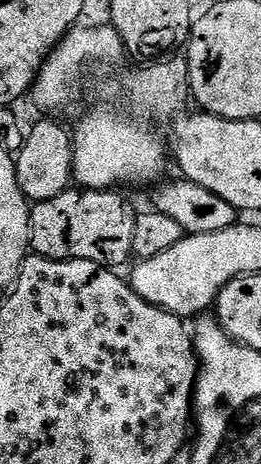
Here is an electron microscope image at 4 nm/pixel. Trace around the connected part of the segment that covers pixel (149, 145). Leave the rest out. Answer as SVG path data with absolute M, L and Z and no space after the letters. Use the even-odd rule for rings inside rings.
M169 54L164 58L158 59L156 62L150 63L148 66L141 66L138 72L129 72L121 81L113 80L109 84L109 97L101 96L81 117L77 120L77 125L71 128L72 137L72 179L76 181L80 187L83 188L104 188L106 190L116 189L117 184L149 184L152 185L154 182L160 181L162 179L161 171L165 168L165 156L167 160L167 144L161 141L161 136L157 132L153 132L152 120L166 120L166 122L172 121L174 117L182 111L181 108L185 104L185 99L188 101L190 99L191 93L189 91L189 61L184 55L177 56L178 54ZM121 100L126 100L127 103L133 104L137 103L137 120L132 116L131 113L125 109L125 104Z

